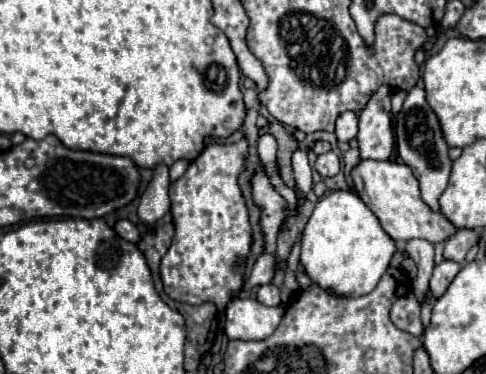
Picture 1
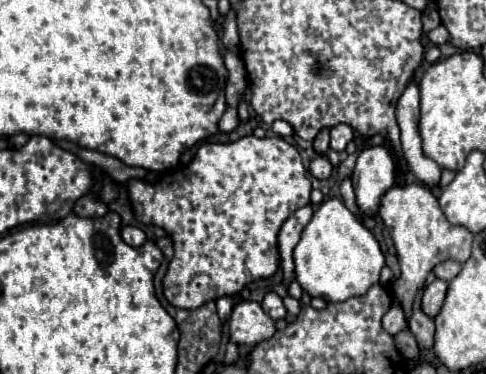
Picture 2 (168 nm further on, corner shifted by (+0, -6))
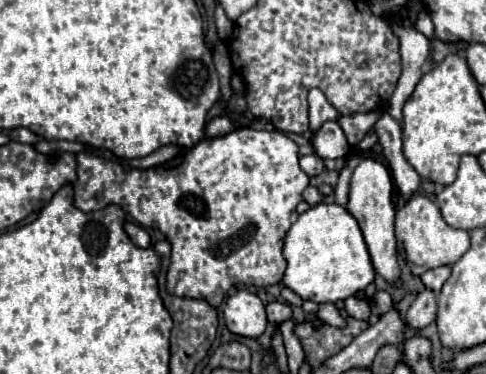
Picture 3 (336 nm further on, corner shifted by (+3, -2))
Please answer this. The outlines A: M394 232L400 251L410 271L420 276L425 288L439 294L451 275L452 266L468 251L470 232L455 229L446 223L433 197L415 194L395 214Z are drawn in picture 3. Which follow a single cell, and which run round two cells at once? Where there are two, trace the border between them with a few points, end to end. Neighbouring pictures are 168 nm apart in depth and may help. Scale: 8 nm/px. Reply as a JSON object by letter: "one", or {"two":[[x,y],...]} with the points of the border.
{"A":{"two":[[451,266],[445,264],[429,268],[421,276]]}}

